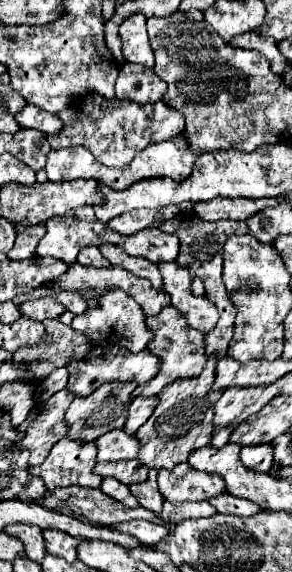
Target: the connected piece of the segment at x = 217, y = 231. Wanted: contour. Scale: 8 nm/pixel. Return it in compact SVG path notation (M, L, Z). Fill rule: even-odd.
M180 212L176 214L176 218L160 224L160 230L178 236L180 240L180 254L176 258L176 262L184 268L188 268L190 272L194 272L196 278L200 278L206 286L206 298L210 302L216 304L218 312L220 312L220 320L216 324L216 328L212 332L206 334L204 340L204 348L208 356L216 356L216 360L220 360L222 356L226 356L226 348L228 342L232 340L232 328L234 328L234 306L230 300L228 290L224 290L224 282L222 282L222 248L228 236L232 234L246 234L246 222L232 222L232 220L220 220L220 222L204 222L194 218L192 222L192 212Z

